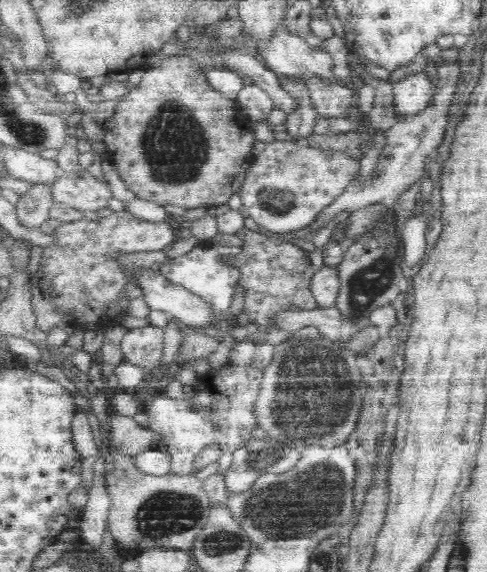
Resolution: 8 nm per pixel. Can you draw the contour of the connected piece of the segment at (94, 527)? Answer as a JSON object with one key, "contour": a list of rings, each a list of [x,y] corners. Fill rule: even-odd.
{"contour":[[[99,458],[94,463],[94,485],[88,494],[86,512],[80,522],[80,535],[78,540],[89,548],[100,548],[105,535],[107,515],[109,509],[109,496],[106,494],[105,481],[101,480],[106,460]]]}

